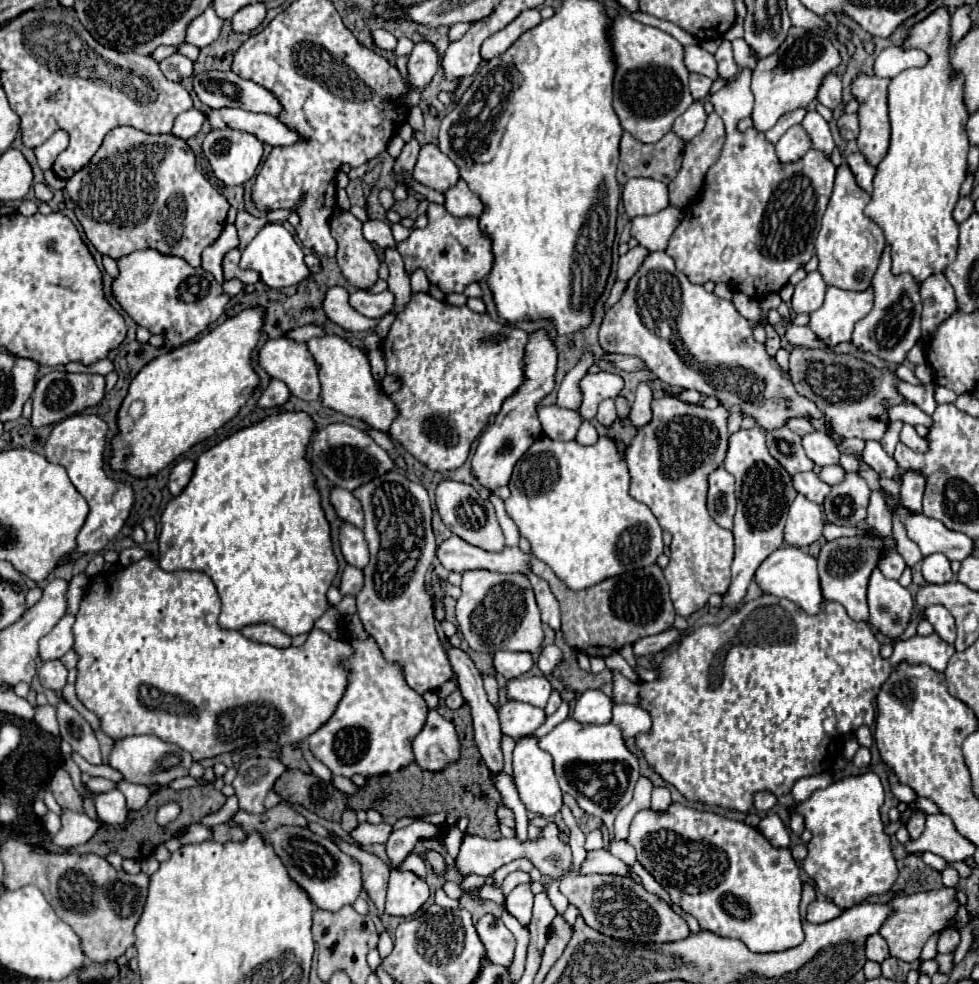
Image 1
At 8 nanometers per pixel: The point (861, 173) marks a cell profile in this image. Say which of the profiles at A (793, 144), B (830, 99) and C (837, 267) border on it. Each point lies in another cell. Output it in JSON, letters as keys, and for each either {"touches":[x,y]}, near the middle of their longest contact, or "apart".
{"A":"apart","B":"apart","C":{"touches":[855,178]}}

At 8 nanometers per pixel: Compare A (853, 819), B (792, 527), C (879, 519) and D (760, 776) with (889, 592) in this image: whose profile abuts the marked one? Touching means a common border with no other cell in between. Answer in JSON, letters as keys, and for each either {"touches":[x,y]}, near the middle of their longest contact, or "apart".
{"A":"apart","B":"apart","C":"apart","D":{"touches":[871,626]}}

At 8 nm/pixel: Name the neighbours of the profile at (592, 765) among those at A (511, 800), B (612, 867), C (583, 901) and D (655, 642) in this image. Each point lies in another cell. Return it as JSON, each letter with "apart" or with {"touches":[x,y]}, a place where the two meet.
{"A":"apart","B":"apart","C":"apart","D":"apart"}

